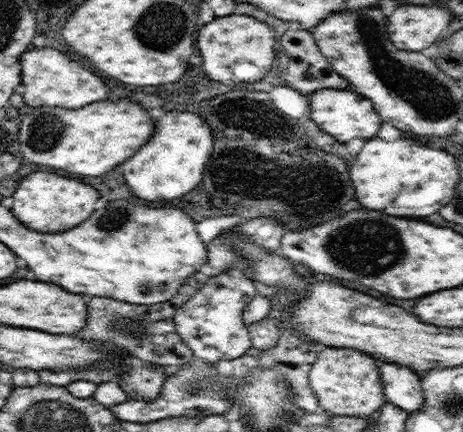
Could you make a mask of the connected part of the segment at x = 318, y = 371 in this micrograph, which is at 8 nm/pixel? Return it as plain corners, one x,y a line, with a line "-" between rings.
324,347
309,372
309,383
324,412
336,415
370,416
385,403
380,364
368,352

